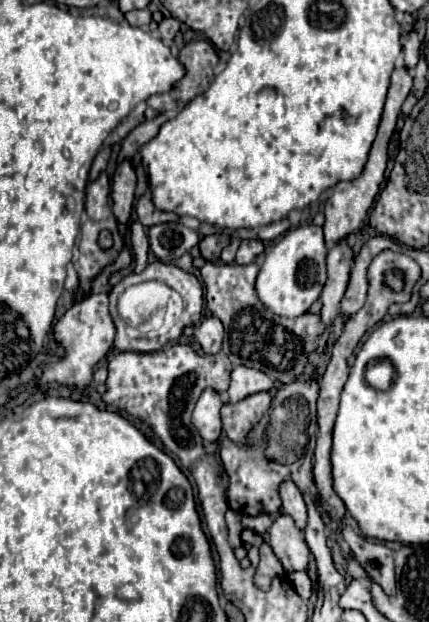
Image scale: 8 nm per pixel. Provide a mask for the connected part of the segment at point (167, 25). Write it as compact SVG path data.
M164 18L164 20L160 22L158 30L160 30L162 42L164 42L166 46L170 46L172 40L174 40L174 36L176 36L176 32L180 30L180 22L178 22L176 18Z

